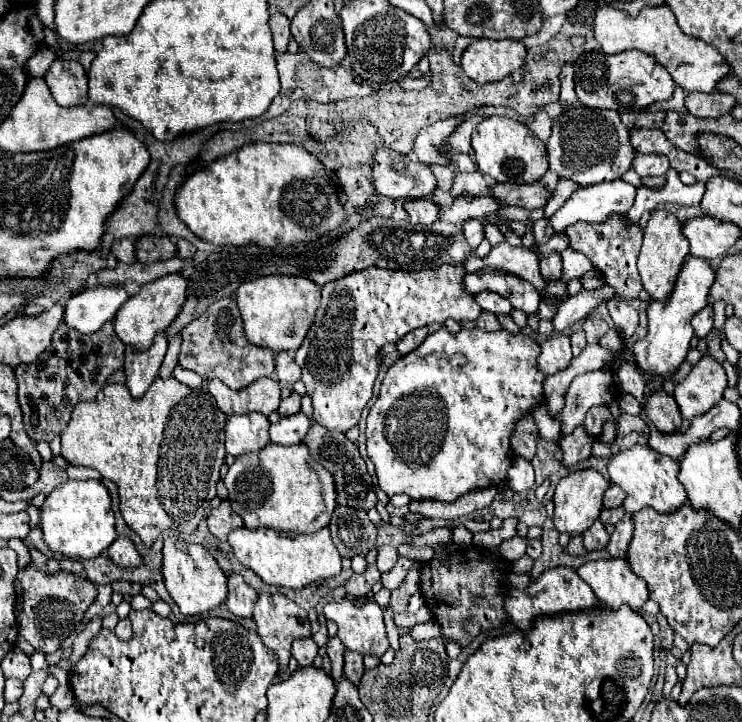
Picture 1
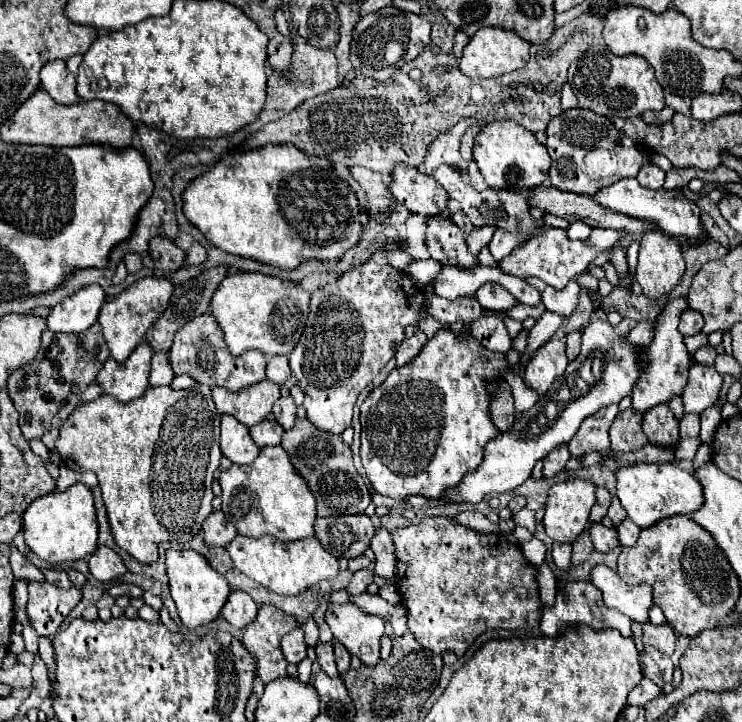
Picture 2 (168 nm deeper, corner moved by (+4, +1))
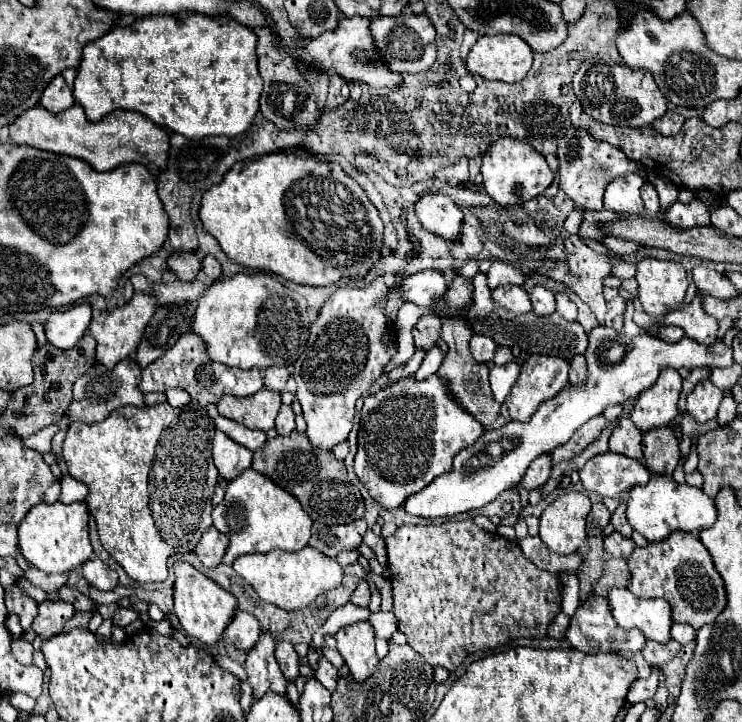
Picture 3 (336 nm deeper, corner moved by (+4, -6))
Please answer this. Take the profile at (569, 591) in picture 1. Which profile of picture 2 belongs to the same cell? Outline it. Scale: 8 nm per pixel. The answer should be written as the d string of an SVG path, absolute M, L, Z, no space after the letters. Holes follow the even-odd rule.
M589 581L563 583L563 589L557 593L557 603L553 607L543 609L539 627L547 637L561 637L571 625L587 625L593 631L615 627L615 629L621 631L623 637L633 637L633 631L631 631L633 621L627 619L627 615L623 615L619 611L609 611L607 607L603 607L603 599L599 599L597 587L593 583L589 583Z

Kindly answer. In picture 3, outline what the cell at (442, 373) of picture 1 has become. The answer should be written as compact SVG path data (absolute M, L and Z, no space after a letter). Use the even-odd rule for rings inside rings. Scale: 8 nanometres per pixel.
M437 374L425 380L403 378L365 398L355 474L379 506L401 508L411 494L429 486L439 474L447 474L455 454L473 446L481 434L483 426L451 398L443 378Z

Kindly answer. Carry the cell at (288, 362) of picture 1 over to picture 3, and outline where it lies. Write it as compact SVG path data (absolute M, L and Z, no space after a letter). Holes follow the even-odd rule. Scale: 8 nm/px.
M271 366L271 368L263 370L263 384L265 384L265 388L267 388L267 390L283 392L283 390L285 390L285 384L287 384L287 378L289 378L287 368Z

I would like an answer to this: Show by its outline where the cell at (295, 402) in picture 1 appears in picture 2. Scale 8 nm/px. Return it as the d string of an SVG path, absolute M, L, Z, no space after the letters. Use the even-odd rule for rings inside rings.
M279 397L273 405L273 415L275 415L275 421L287 431L293 427L295 423L295 403L293 403L293 397Z

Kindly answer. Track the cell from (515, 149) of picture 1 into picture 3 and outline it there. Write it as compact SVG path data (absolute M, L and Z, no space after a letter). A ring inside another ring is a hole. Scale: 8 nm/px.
M499 138L493 142L483 154L481 174L487 194L501 206L527 202L535 196L541 196L553 182L553 172L547 160L531 144L519 142L519 138Z

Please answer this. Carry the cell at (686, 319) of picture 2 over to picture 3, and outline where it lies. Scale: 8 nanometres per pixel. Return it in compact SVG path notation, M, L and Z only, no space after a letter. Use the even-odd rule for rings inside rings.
M669 326L669 328L663 328L659 332L659 338L665 340L665 342L679 342L679 338L685 338L685 334L683 334L683 330L679 330L675 326Z

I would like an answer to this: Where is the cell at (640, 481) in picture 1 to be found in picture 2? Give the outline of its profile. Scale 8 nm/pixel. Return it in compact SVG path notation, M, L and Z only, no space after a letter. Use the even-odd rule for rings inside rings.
M637 463L635 467L621 467L617 471L617 497L629 519L647 529L665 517L695 513L703 505L703 487L693 473L681 469L677 463Z

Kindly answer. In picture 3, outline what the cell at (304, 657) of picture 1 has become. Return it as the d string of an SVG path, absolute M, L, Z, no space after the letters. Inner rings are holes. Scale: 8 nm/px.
M279 642L275 654L283 676L287 680L295 680L299 676L299 656L295 652L295 646L291 642Z

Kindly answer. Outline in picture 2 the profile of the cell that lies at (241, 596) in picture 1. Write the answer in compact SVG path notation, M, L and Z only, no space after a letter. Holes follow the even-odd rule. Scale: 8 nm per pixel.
M231 591L221 617L225 621L229 621L233 627L243 629L249 623L255 621L259 607L255 605L255 601L245 593L245 591Z

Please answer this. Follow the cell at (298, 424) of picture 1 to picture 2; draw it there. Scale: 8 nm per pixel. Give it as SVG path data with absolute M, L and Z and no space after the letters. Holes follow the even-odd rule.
M261 421L253 427L249 427L249 435L251 439L259 445L259 447L267 447L267 445L279 445L279 439L283 435L283 429L277 427L277 423L271 421Z

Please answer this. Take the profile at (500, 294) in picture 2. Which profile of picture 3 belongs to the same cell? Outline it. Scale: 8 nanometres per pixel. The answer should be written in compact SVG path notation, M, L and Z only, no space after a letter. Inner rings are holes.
M499 286L491 290L491 298L495 304L503 306L513 314L525 314L531 310L529 294L525 292L525 288L519 288L519 286Z

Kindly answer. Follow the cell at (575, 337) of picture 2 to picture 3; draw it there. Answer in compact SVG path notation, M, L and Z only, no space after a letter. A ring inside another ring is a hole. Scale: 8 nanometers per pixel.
M581 354L571 358L571 370L569 370L569 380L573 384L581 384L587 376L587 366L585 366L585 358Z

